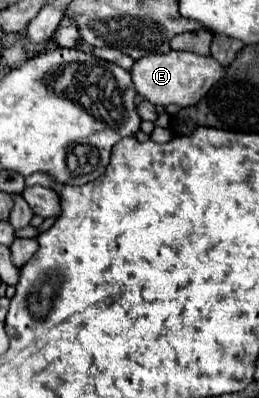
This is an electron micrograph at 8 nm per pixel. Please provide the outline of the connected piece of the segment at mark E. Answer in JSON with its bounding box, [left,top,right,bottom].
[131,52,225,106]

